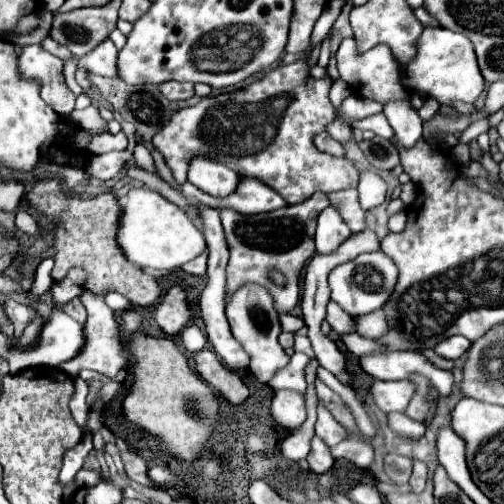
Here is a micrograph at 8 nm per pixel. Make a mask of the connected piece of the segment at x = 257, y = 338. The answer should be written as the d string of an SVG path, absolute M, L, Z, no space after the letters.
M244 285L242 289L238 289L238 293L232 293L226 299L226 317L230 323L232 335L250 355L250 371L258 381L268 383L276 371L284 369L290 363L290 357L278 343L278 335L282 329L278 323L274 301L270 293L266 293L266 289L262 289L260 285Z

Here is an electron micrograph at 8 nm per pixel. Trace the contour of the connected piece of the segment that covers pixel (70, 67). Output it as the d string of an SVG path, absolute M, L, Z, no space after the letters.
M70 59L70 61L64 61L62 73L64 73L64 81L66 81L66 85L72 89L72 93L74 93L74 95L80 95L80 93L82 93L82 87L80 87L80 85L76 83L76 79L74 79L76 69L78 69L78 63L76 63L74 59Z

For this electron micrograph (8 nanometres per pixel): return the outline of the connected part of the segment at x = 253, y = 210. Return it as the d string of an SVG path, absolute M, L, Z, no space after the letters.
M242 177L238 183L238 189L226 199L210 197L188 181L182 185L182 193L188 199L194 199L202 205L210 205L212 209L218 209L218 211L220 209L234 209L236 213L242 213L242 215L270 213L270 211L286 205L286 201L274 189L270 189L268 185L264 185L262 181L252 179L252 177Z

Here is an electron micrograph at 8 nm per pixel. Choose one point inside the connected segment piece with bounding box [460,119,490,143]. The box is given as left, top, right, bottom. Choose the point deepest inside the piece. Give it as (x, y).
(481, 126)

